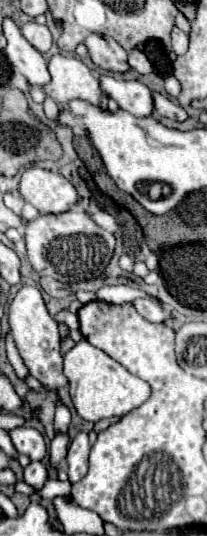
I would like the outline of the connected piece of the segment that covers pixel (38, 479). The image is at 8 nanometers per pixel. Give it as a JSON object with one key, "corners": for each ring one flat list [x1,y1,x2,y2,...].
{"corners":[[30,462,28,468,24,468,24,482,28,486,32,486,36,492,44,488,44,484,48,482,48,472,44,468,42,462]]}

